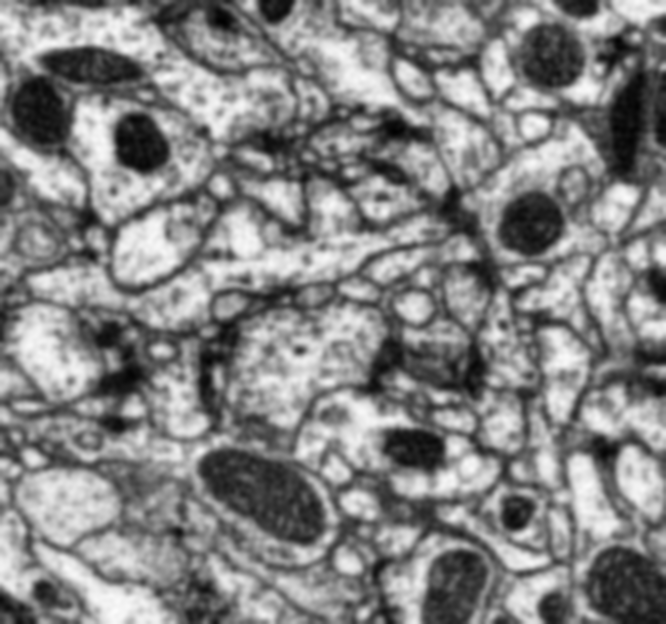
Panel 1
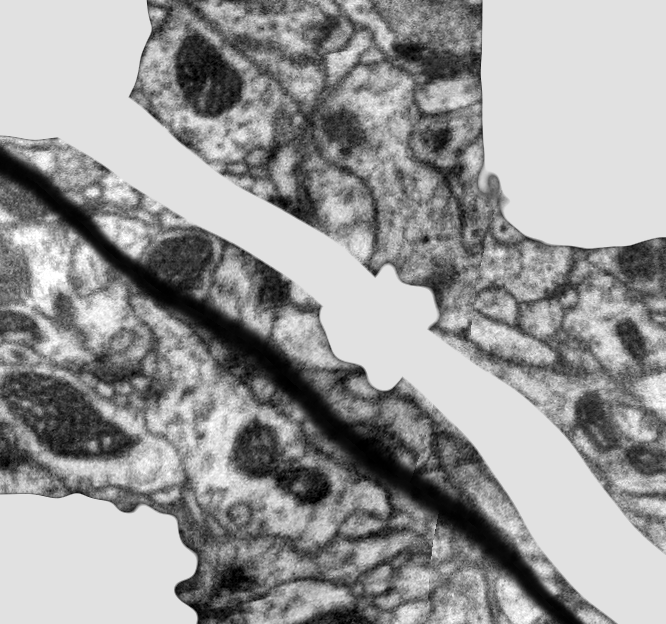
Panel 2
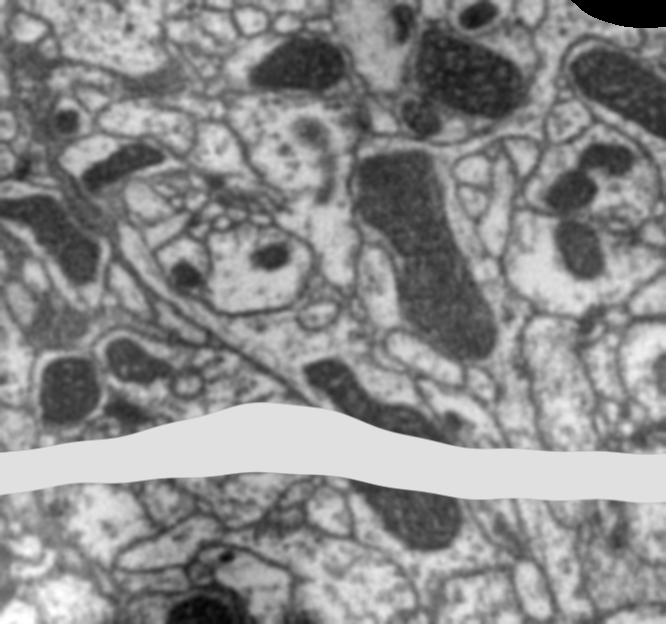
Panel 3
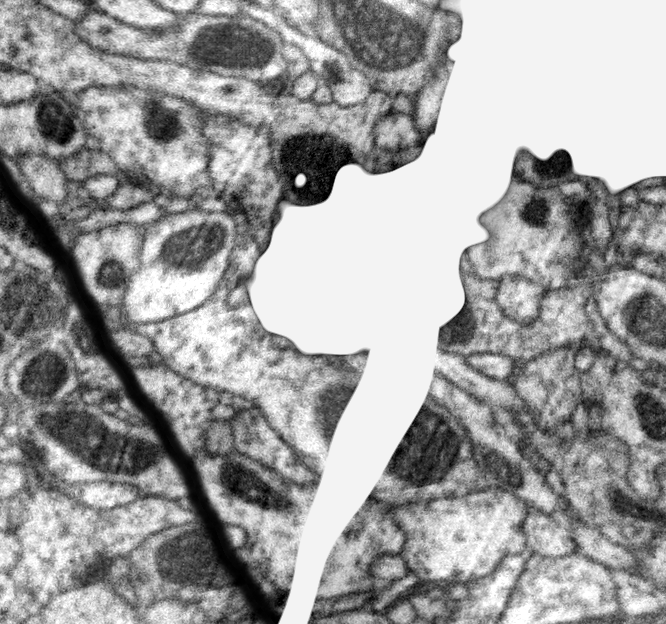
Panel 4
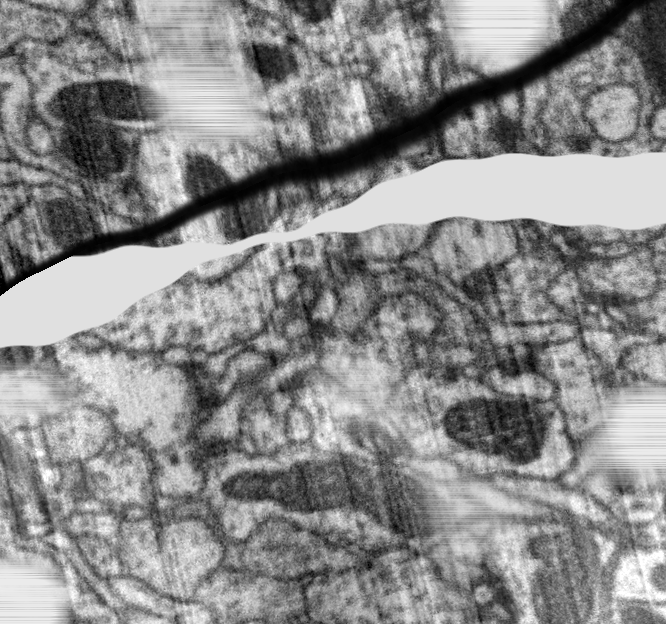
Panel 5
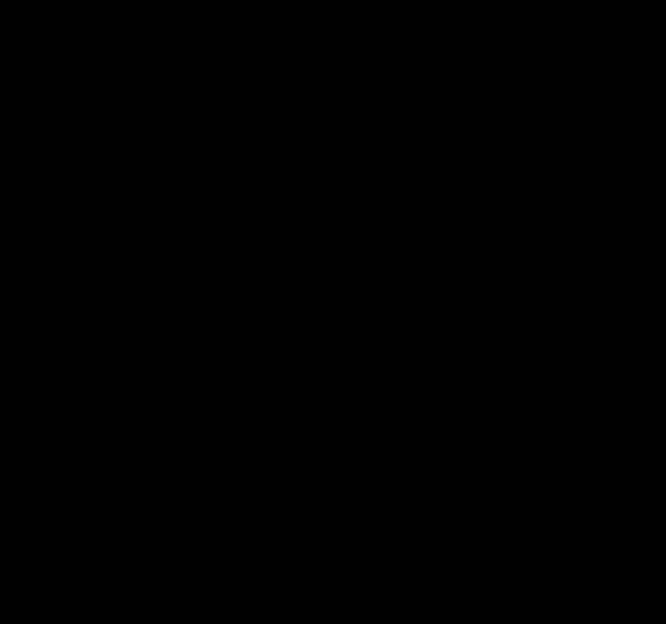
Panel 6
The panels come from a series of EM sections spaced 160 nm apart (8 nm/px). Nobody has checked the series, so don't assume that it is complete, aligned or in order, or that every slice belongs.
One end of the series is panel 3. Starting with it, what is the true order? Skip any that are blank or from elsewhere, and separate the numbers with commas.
3, 4, 2, 5, 1

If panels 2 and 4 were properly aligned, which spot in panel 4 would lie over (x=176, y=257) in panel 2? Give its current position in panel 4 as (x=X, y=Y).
(x=184, y=246)

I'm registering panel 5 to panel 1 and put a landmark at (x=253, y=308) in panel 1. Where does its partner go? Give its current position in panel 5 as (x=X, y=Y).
(x=321, y=291)

